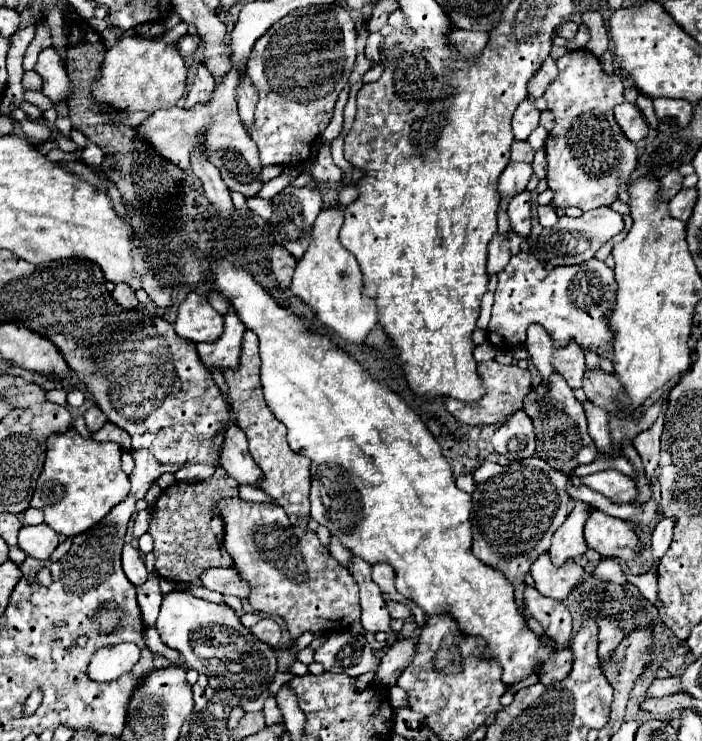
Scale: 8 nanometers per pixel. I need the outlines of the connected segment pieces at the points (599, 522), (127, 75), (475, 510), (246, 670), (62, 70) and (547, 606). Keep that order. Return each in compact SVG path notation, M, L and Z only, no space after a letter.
M592 510L586 520L584 538L588 548L596 550L604 558L620 558L630 562L640 556L640 538L634 532L634 526L626 520L608 516L600 510Z
M180 22L176 28L166 30L154 38L142 38L138 34L120 38L112 48L106 52L106 60L102 62L102 74L94 84L92 92L96 102L106 108L118 112L134 112L146 110L156 112L160 108L172 108L182 98L186 90L186 76L188 68L184 58L178 52L176 42L188 32L188 26Z
M536 456L526 458L524 462L512 462L508 466L484 462L472 476L476 482L476 490L472 492L472 510L470 510L472 538L474 538L472 552L484 564L490 564L490 566L502 570L514 588L522 588L524 576L532 566L532 558L536 558L536 554L542 554L548 550L552 534L568 516L568 504L572 500L566 492L568 476L558 470L552 470L544 460L540 460Z
M170 592L162 598L156 630L166 646L182 654L186 668L208 676L208 684L216 690L222 704L240 706L244 712L260 712L264 708L266 698L270 698L272 678L278 672L276 652L244 628L230 606L214 604L188 592Z
M46 48L40 52L34 70L42 76L42 92L52 100L52 104L64 104L72 96L72 82L66 72L66 66L56 52L56 48Z
M526 586L524 608L532 618L536 618L542 624L544 634L552 638L558 648L568 646L566 642L572 632L572 616L562 602L542 596L534 586Z

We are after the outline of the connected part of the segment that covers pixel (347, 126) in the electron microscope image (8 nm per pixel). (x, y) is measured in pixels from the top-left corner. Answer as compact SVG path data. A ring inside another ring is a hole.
M359 81L354 84L350 89L349 99L344 109L344 121L343 121L343 129L341 134L345 137L349 133L350 129L352 128L354 118L357 112L357 105L356 105L356 97L357 93L362 88L363 82Z

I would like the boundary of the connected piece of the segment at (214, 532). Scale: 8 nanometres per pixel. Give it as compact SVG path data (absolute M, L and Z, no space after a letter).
M216 468L216 472L202 482L188 483L177 482L162 490L152 508L148 534L154 538L156 572L162 578L184 584L200 584L200 574L204 570L214 566L228 568L234 564L222 546L224 520L214 508L222 498L238 496L238 484L226 474L224 468Z

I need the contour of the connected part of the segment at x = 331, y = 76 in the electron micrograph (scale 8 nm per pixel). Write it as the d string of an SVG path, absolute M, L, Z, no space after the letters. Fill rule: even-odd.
M338 4L324 6L308 6L294 10L292 14L278 20L254 46L246 76L252 80L252 86L258 90L258 106L256 106L256 122L252 126L250 138L258 144L260 164L262 166L288 166L296 168L310 158L310 144L322 134L322 130L330 124L334 102L340 90L346 86L354 60L356 60L356 34L348 34L354 28L354 20L348 10Z

